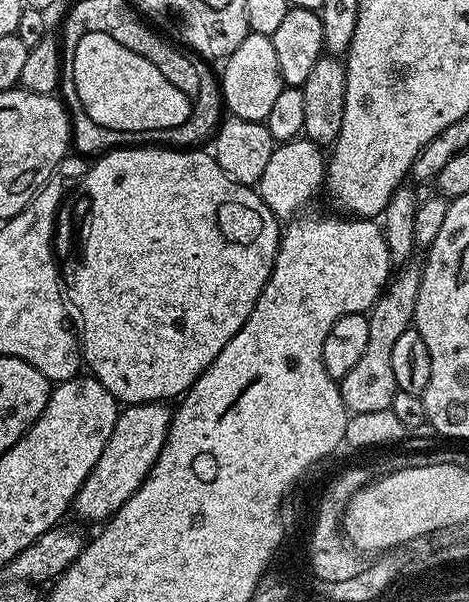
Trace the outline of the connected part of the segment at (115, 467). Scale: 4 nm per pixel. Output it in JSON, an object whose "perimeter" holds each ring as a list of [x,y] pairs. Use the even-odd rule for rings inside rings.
{"perimeter":[[[151,401],[145,405],[130,405],[121,408],[116,414],[114,431],[94,463],[94,471],[86,475],[86,483],[78,491],[74,502],[74,513],[84,521],[103,523],[117,511],[142,487],[146,475],[154,467],[158,455],[168,438],[168,429],[172,425],[173,410],[167,404]]]}

